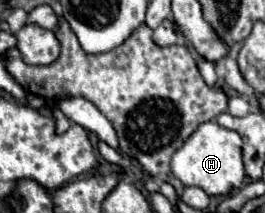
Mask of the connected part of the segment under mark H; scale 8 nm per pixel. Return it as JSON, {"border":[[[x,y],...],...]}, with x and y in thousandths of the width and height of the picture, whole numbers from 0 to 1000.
{"border":[[[808,568],[762,577],[649,737],[649,812],[694,859],[770,887],[785,915],[860,915],[921,850],[913,653],[891,615],[845,606]]]}

